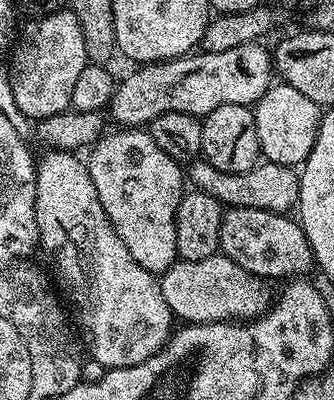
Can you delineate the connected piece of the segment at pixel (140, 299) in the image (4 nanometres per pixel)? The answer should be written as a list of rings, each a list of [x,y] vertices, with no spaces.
[[[49,149],[44,153],[46,155],[42,159],[40,156],[35,163],[35,221],[41,238],[40,250],[45,250],[53,262],[52,278],[67,303],[69,298],[68,306],[71,311],[73,306],[72,314],[79,331],[81,326],[80,334],[89,335],[87,351],[91,358],[107,369],[139,365],[147,361],[147,357],[159,353],[161,346],[175,330],[175,316],[167,301],[163,301],[158,276],[143,269],[143,265],[139,265],[139,261],[135,261],[135,257],[127,253],[127,245],[119,241],[119,233],[115,233],[99,201],[99,193],[95,193],[95,181],[91,181],[88,166],[82,160],[80,163],[78,156],[71,151]]]

